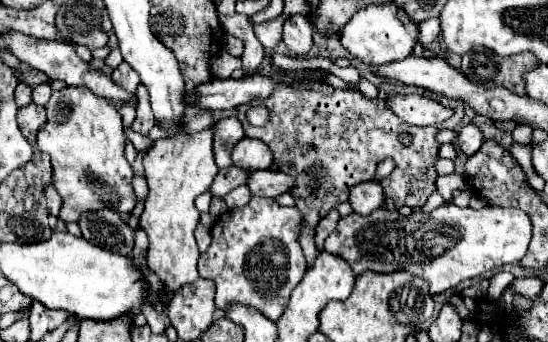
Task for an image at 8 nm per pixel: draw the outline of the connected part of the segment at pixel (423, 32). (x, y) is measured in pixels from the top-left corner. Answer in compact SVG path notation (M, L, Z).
M426 19L426 21L418 23L418 41L424 47L428 47L430 43L434 43L438 35L440 35L440 23L438 23L438 19Z

